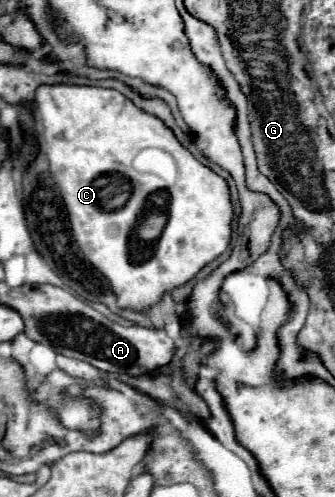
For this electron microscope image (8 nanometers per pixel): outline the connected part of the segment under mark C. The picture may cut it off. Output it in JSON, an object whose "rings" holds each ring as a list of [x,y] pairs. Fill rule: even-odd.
{"rings":[[[40,86],[36,90],[36,102],[38,102],[38,114],[44,122],[44,140],[46,140],[46,154],[48,154],[48,162],[50,162],[50,170],[54,176],[54,182],[60,188],[62,200],[66,204],[68,216],[70,216],[70,226],[74,232],[74,238],[80,246],[80,250],[84,252],[84,256],[110,280],[110,286],[118,298],[118,306],[120,308],[130,308],[130,310],[138,310],[138,312],[146,312],[152,304],[156,304],[164,292],[170,292],[172,288],[178,288],[182,284],[186,284],[202,266],[206,266],[208,262],[212,262],[216,256],[220,256],[228,244],[230,244],[230,222],[232,222],[232,202],[230,202],[230,190],[224,178],[220,178],[218,174],[214,174],[208,166],[200,164],[172,134],[170,128],[164,126],[162,120],[158,120],[156,116],[150,116],[146,112],[142,112],[140,108],[136,108],[126,96],[122,96],[118,90],[108,90],[108,88],[96,88],[96,86]],[[146,148],[160,148],[160,150],[168,150],[166,154],[172,158],[172,164],[176,164],[176,174],[172,176],[156,176],[156,174],[142,174],[136,170],[134,160],[136,156],[146,150]],[[160,192],[160,200],[166,200],[166,226],[162,228],[162,240],[142,240],[138,236],[138,226],[140,226],[140,218],[142,218],[142,210],[148,202],[148,196]]]}

